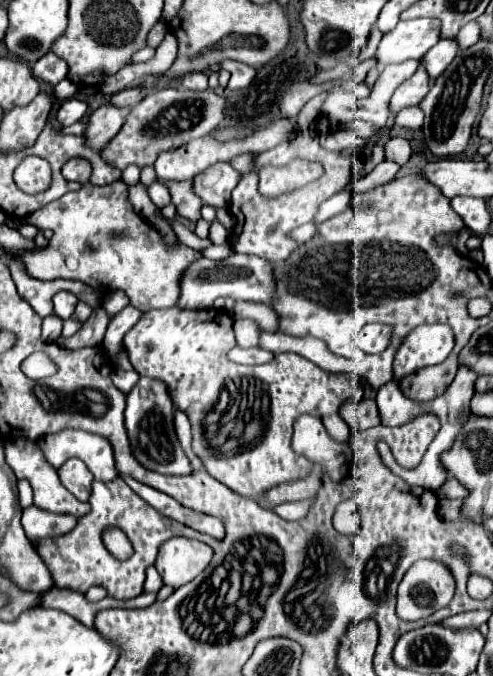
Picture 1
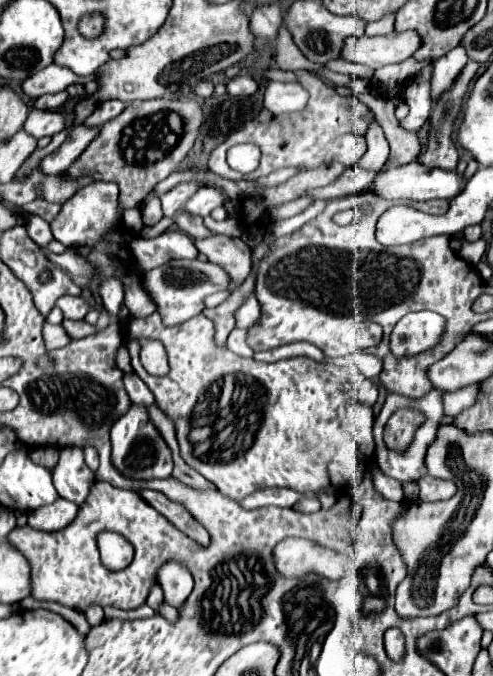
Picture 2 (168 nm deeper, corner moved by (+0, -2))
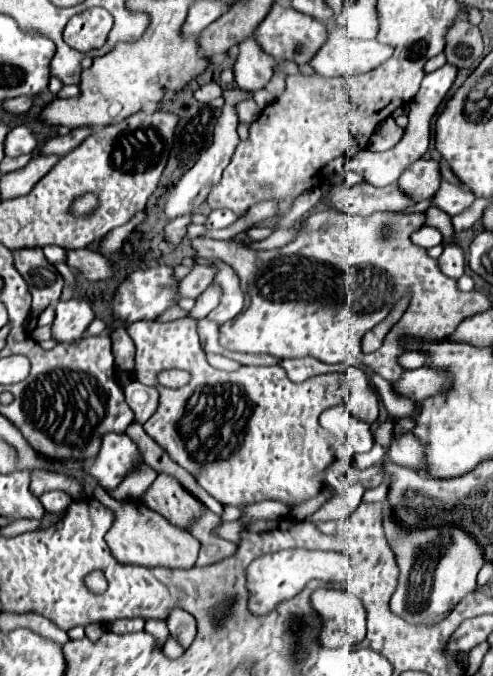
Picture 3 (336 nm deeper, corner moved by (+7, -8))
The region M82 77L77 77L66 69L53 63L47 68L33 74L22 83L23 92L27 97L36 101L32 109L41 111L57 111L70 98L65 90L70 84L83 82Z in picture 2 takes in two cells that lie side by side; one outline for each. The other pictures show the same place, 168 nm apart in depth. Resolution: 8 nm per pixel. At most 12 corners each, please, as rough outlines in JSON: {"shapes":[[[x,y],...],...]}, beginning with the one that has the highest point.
{"shapes":[[[53,63],[24,80],[22,91],[35,100],[82,83]],[[66,90],[36,99],[32,109],[57,111],[69,98]]]}

